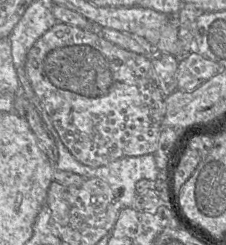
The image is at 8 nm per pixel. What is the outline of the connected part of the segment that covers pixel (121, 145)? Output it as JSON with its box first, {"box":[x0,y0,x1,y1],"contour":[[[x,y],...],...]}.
{"box":[25,22,165,168],"contour":[[[57,22],[43,36],[41,36],[29,50],[26,58],[25,69],[34,93],[42,107],[49,115],[61,141],[69,152],[82,164],[96,168],[107,165],[119,158],[126,156],[141,156],[154,154],[157,149],[160,132],[163,128],[165,114],[165,98],[149,57],[126,50],[93,31],[82,30],[76,26]]]}

